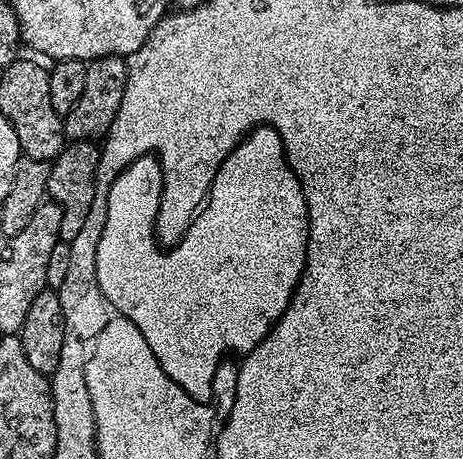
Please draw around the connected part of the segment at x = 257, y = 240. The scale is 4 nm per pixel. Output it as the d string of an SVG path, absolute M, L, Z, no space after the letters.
M254 126L236 144L233 152L229 152L229 156L216 172L216 178L212 180L206 202L192 219L183 238L170 248L164 248L156 241L155 218L160 204L157 194L159 194L159 170L155 166L155 162L151 162L151 159L143 159L142 162L137 163L131 161L117 176L117 180L113 180L105 208L105 228L101 228L101 240L97 240L97 284L101 288L101 292L105 292L105 300L109 300L111 309L116 315L133 320L133 324L137 324L137 328L141 328L141 336L145 336L149 348L153 348L153 356L157 360L157 364L161 364L165 376L169 376L169 380L176 382L193 400L210 403L214 396L213 376L220 362L228 356L235 356L231 354L242 356L253 348L257 348L257 344L261 344L261 340L265 340L267 333L275 327L275 323L291 303L291 293L297 288L307 263L309 216L307 215L305 192L301 188L299 177L294 174L291 165L287 162L287 154L278 129L273 126Z

